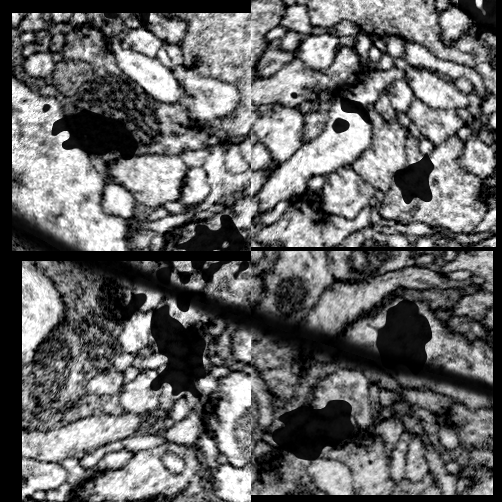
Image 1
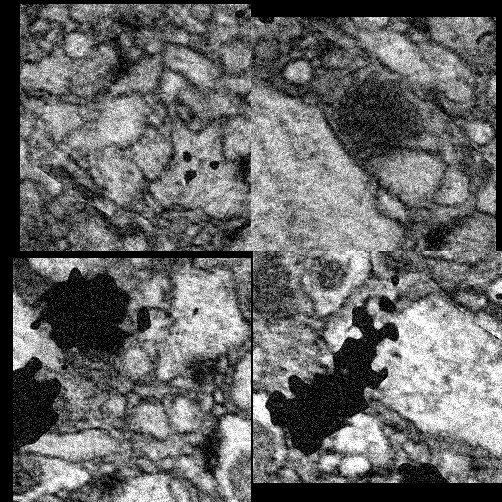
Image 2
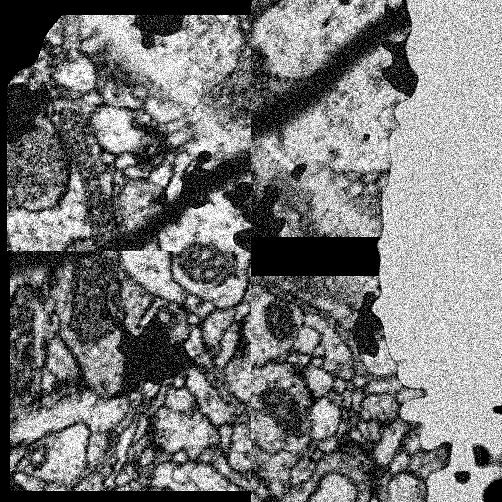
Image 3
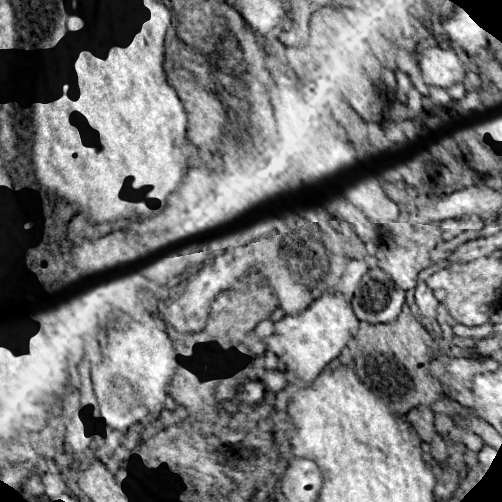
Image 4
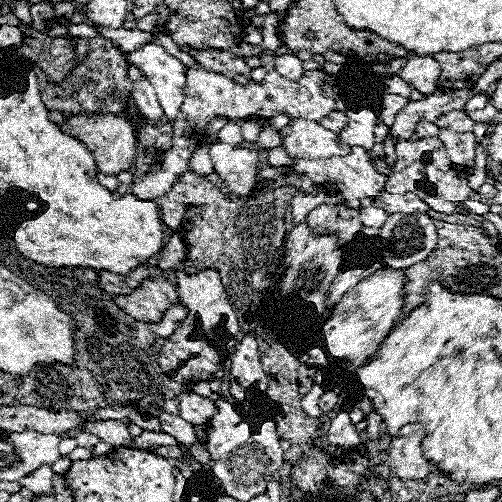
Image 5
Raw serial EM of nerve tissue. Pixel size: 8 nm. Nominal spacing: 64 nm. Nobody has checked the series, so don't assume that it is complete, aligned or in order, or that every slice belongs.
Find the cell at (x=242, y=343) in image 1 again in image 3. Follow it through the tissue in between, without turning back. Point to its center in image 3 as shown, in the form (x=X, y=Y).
(x=210, y=241)

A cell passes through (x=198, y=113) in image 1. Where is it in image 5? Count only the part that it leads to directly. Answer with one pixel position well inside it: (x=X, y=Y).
(x=308, y=100)

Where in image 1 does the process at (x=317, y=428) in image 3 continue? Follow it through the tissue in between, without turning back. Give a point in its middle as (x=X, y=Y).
(x=318, y=51)

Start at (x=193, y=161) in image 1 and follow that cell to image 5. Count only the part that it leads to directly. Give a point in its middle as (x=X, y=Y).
(x=145, y=95)

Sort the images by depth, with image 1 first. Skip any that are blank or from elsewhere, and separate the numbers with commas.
1, 2, 5, 4, 3

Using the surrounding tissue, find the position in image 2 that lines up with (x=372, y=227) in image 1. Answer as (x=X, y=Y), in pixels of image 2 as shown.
(x=140, y=212)

